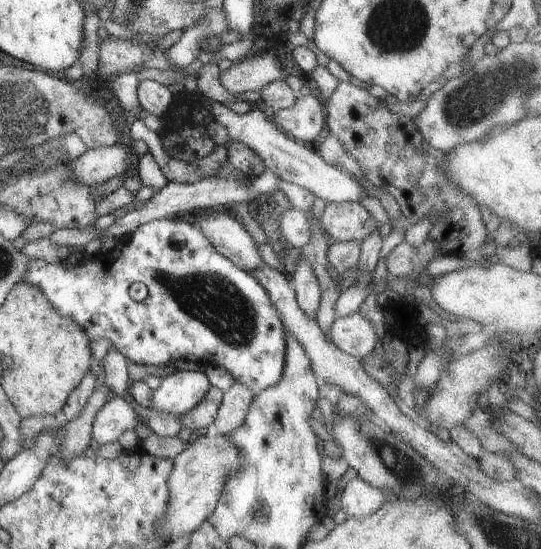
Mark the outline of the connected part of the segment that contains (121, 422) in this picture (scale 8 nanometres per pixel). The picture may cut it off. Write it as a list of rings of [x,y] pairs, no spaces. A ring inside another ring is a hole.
[[[113,395],[94,418],[92,439],[99,446],[110,444],[127,430],[133,430],[141,421],[145,423],[123,397]]]

